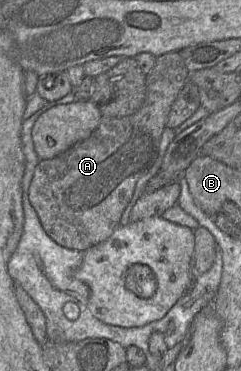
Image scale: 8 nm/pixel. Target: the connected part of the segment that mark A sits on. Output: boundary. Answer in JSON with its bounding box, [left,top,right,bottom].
[28,52,190,252]

